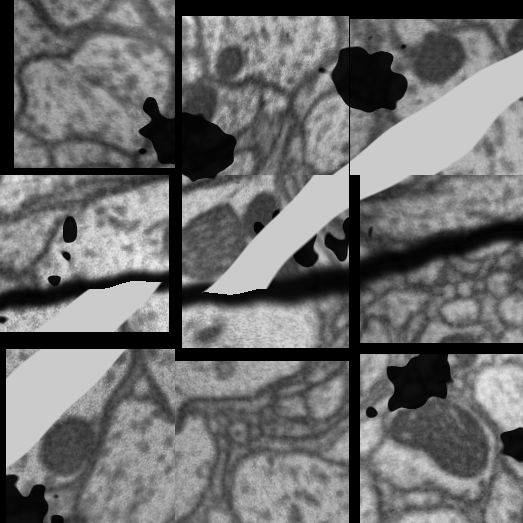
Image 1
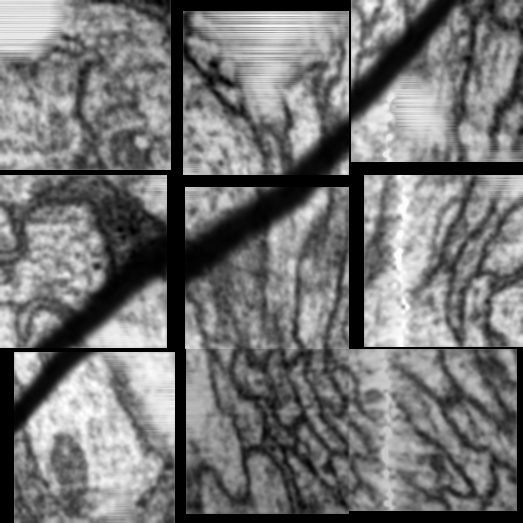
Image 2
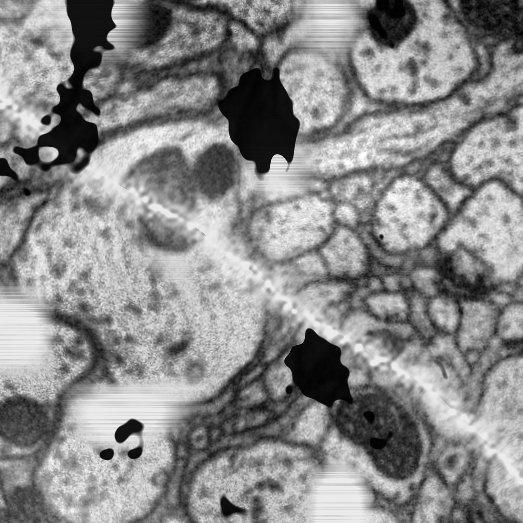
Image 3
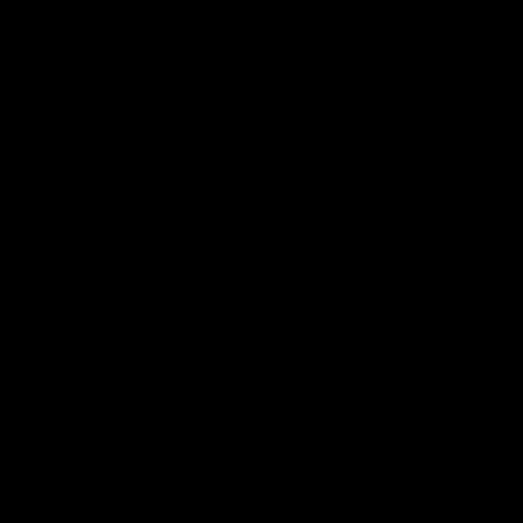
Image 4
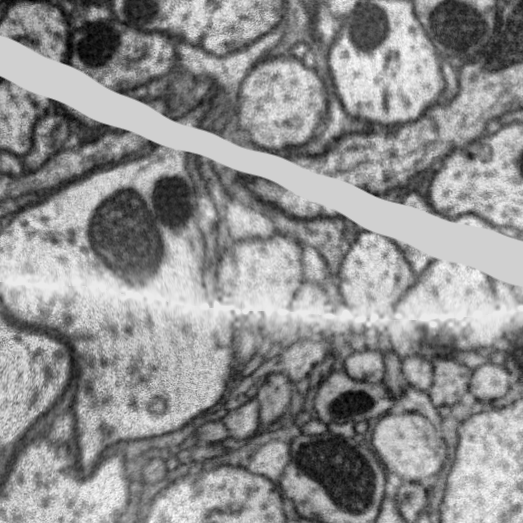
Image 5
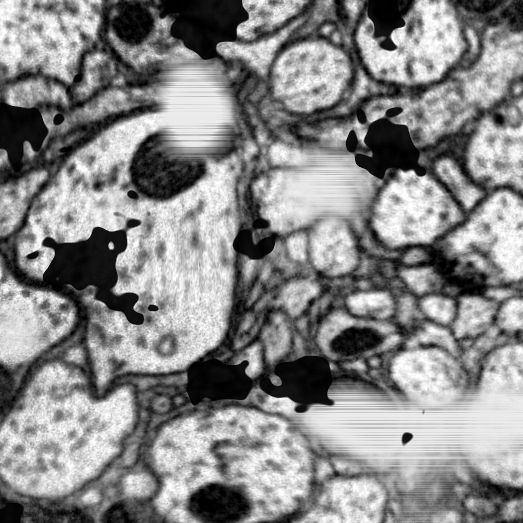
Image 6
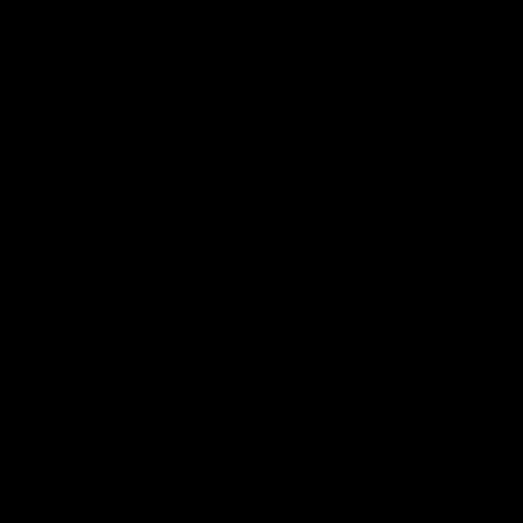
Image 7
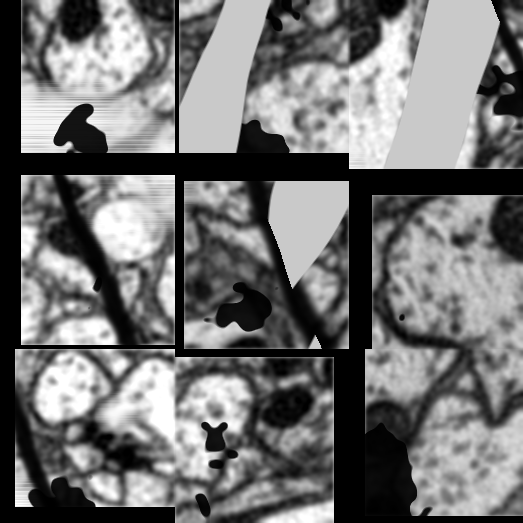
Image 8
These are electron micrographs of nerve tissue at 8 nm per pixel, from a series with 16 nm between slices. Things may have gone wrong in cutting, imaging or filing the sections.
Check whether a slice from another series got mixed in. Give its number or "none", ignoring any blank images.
2

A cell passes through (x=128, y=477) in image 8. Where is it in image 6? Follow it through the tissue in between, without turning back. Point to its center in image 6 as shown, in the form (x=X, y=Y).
(x=477, y=313)

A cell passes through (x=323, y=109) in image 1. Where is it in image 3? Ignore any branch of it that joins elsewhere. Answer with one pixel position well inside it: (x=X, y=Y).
(x=307, y=91)

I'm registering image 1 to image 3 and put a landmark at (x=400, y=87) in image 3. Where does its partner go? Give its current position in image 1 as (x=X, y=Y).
(x=478, y=171)

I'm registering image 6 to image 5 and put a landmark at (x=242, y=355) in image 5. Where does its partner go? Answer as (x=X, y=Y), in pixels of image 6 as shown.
(x=244, y=279)

